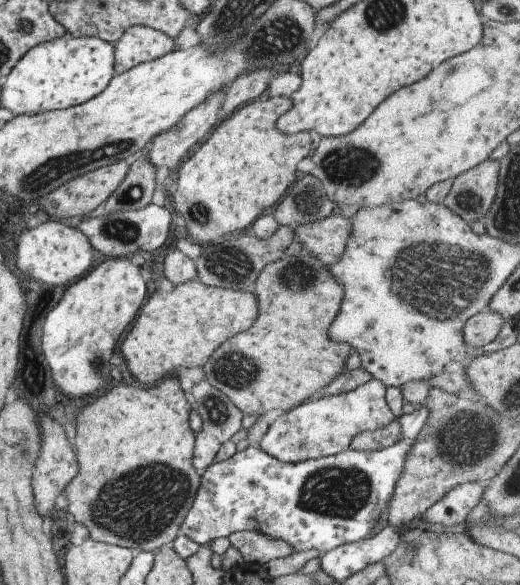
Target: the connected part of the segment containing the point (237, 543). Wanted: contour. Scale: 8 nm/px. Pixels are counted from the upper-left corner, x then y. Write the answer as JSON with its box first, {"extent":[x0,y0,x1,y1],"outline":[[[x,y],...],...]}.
{"extent":[227,531,293,566],"outline":[[[239,531],[227,537],[229,546],[237,549],[243,564],[263,566],[264,563],[293,553],[293,547],[281,539],[269,539],[268,536],[253,531]]]}

